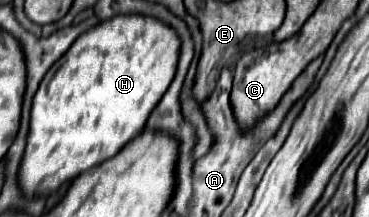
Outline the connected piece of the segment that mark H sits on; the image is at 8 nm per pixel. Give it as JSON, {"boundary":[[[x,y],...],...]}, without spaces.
{"boundary":[[[115,16],[81,34],[69,52],[65,52],[65,56],[49,68],[45,80],[41,80],[39,90],[33,96],[27,146],[17,174],[23,196],[47,198],[57,192],[63,182],[77,178],[81,172],[99,166],[107,158],[113,158],[127,142],[139,136],[147,124],[149,112],[153,112],[157,100],[161,100],[175,76],[173,68],[177,68],[177,58],[177,34],[155,18]]]}

